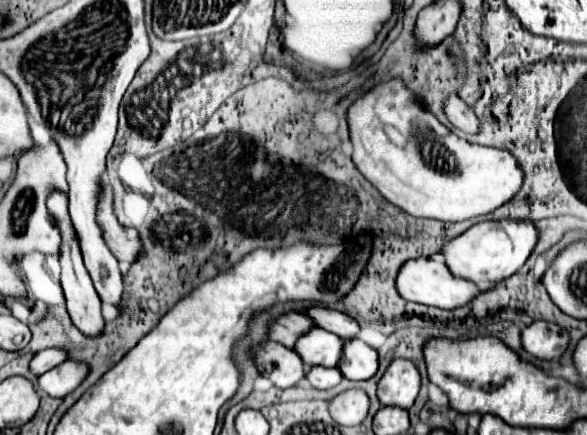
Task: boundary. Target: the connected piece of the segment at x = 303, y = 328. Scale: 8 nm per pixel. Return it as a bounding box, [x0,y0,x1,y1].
[267,313,313,347]

